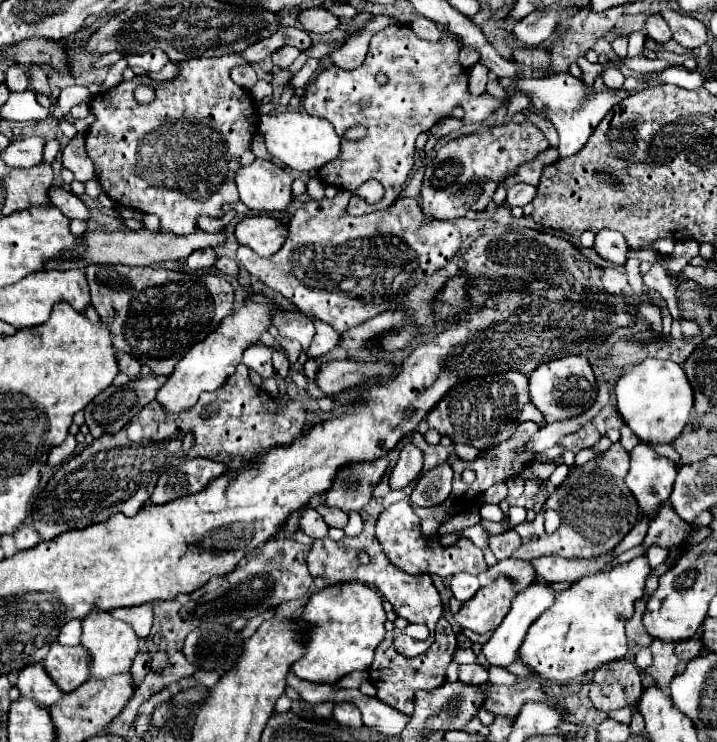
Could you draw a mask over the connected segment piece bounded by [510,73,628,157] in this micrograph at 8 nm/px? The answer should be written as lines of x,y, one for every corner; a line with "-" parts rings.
556,73
556,75
540,77
540,79
520,79
510,89
520,89
520,91
528,93
532,99
532,105
550,117
550,121
554,123
554,127
560,135
560,145
558,145
560,157
572,157
574,153
578,153
586,145
590,135
594,133
596,125
604,119
604,115
628,95
622,89
604,91
604,93
590,93
584,89
580,79
576,79
568,73

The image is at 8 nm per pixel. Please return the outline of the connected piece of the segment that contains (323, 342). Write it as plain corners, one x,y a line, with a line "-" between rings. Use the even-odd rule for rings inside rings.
316,321
316,335
308,349
308,357
316,359
316,357
328,353
330,349
334,349
338,345
338,341
340,341
340,337
338,337
338,333
334,333
334,329
330,329
330,325

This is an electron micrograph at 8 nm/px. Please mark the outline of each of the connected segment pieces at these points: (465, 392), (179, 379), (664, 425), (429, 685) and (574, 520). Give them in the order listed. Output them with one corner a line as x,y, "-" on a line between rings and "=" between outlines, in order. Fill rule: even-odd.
508,371
498,375
488,375
482,379
472,379
456,385
450,393
428,413
426,423
430,429
436,429
440,435
450,437
454,445
464,443
476,449
490,449
490,445
498,445
516,431
522,421
534,421
544,427
546,419
542,413
530,403
528,397
528,377
520,371
=
256,297
252,301
248,301
238,313
232,313
230,317
226,317
220,327
216,331
212,331
204,341
196,343
184,357
182,361
178,361
174,373
168,377
166,385
158,391
156,401
160,403
164,413
184,413
190,411
190,407
196,405
198,395
202,391
216,391
220,389
228,377
236,371
242,353
246,347
250,347
252,343
256,343
256,339
260,337
262,331
268,329
270,325
270,317
272,313
278,311
278,307
270,305
264,297
=
644,359
638,365
632,365
624,371
614,385
616,407
624,419
624,423
642,439
644,443
670,443
678,437
686,425
686,419
692,413
692,387
686,379
682,367
674,361
662,359
=
444,617
436,625
434,643
430,645
430,649
426,653
414,657
414,659
406,659
406,657
396,653
396,649
394,649
394,631
388,631
384,641
376,649
376,661
370,667
370,681
374,681
374,687
378,689
376,697
380,701
384,701
386,705
398,709
398,711
402,711
406,715
412,715
416,691
418,689
436,689
446,681
446,667
450,665
456,647
458,647
456,633
=
612,443
612,447
604,453
602,459
592,459
580,467
572,467
568,477
554,489
554,493
546,499
544,511
554,509
560,515
560,527
554,533
542,531
538,541
520,545
512,557
532,559
542,555
554,557
596,557
598,553
608,553
614,549
624,535
634,527
638,519
638,505
634,495
624,485
624,477
628,473
630,455
622,449
620,443
-
580,529
598,529
600,535
588,537

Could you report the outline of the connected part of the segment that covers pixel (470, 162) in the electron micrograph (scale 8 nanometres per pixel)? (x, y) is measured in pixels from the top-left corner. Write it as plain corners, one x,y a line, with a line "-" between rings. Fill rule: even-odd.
530,121
524,123
504,123
496,125
484,133
472,133
472,135
462,135
458,139
450,139
444,143
436,157
426,165
424,181
422,181
422,209
424,213
436,217
436,219
458,219
464,217
468,211
486,211
488,203
492,201
492,195
496,193
498,185
508,177
514,175
518,167
534,161
542,151
548,149
548,140
544,133

